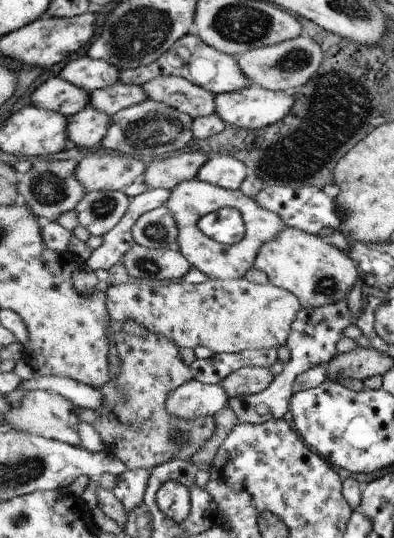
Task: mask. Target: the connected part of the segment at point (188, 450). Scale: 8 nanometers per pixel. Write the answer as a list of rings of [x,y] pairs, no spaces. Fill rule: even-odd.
[[[121,331],[115,333],[114,340],[121,369],[117,376],[110,375],[110,381],[99,390],[104,397],[103,405],[95,410],[100,416],[93,425],[106,451],[121,460],[129,470],[149,470],[177,457],[191,460],[215,435],[216,421],[213,417],[179,419],[167,411],[168,395],[194,379],[191,368],[179,354],[178,345],[151,332],[142,338]],[[178,432],[186,436],[182,452],[174,440]]]

